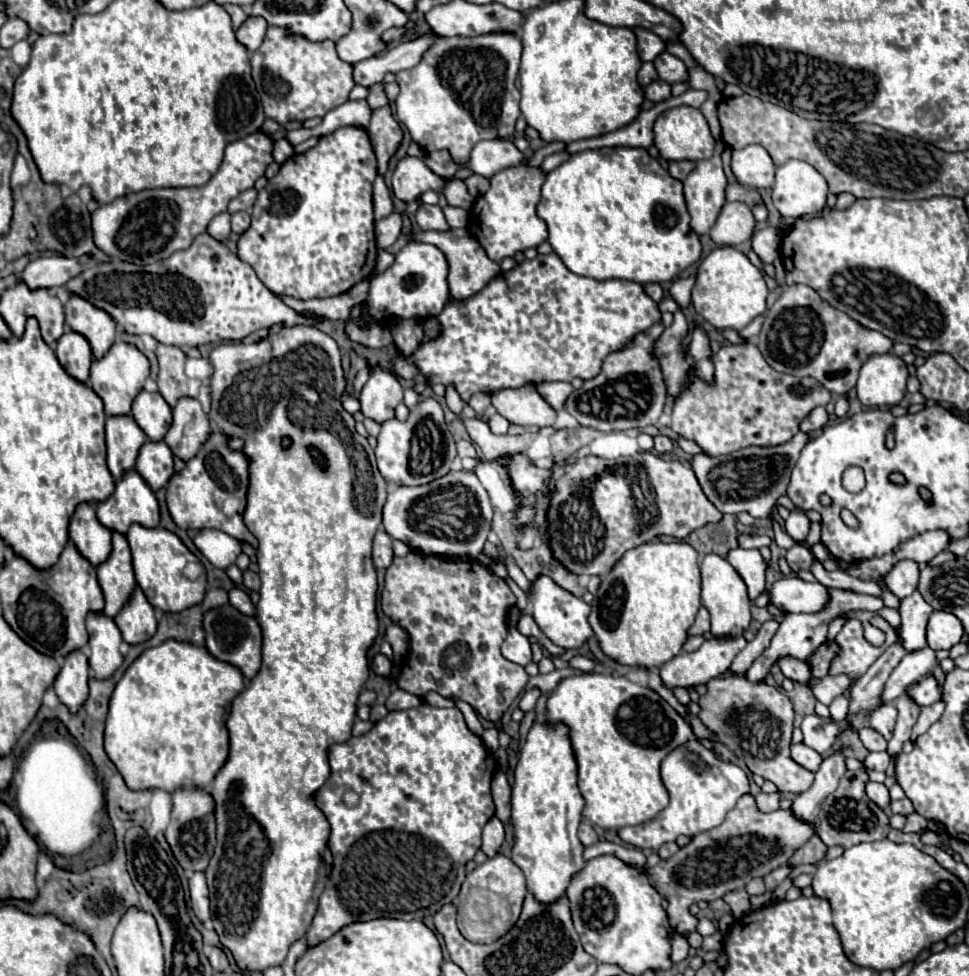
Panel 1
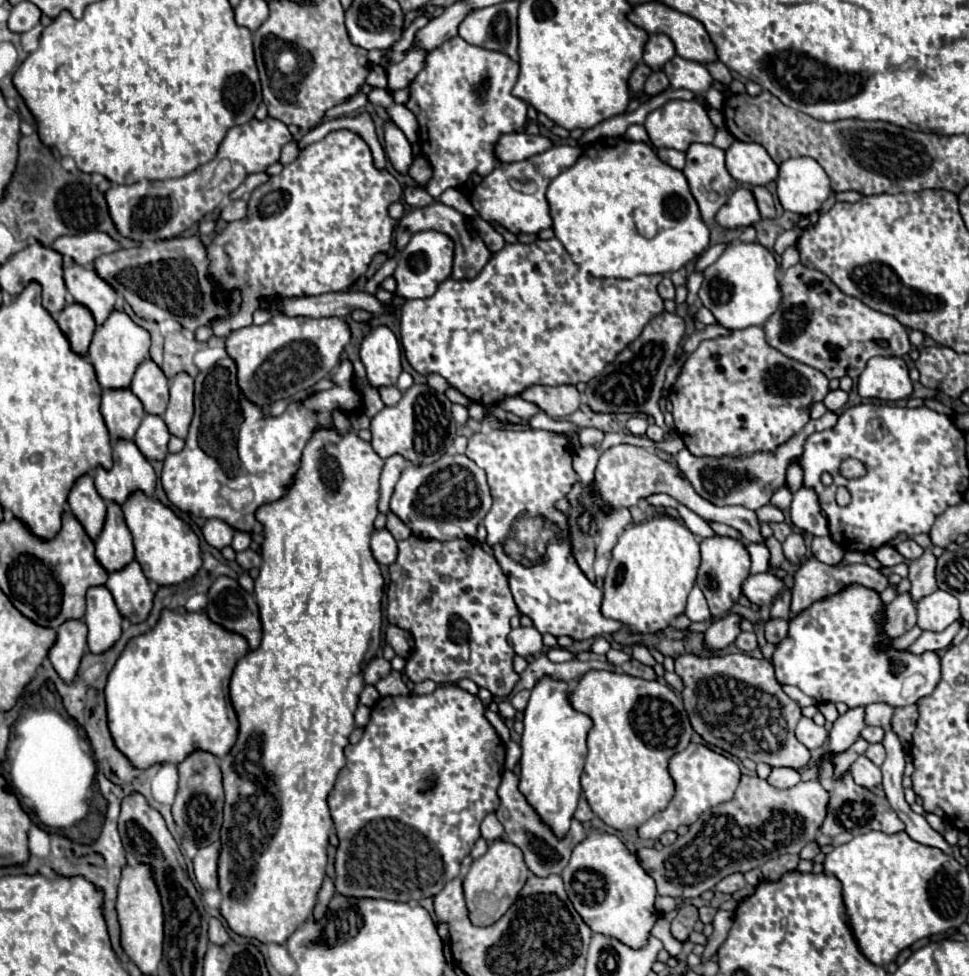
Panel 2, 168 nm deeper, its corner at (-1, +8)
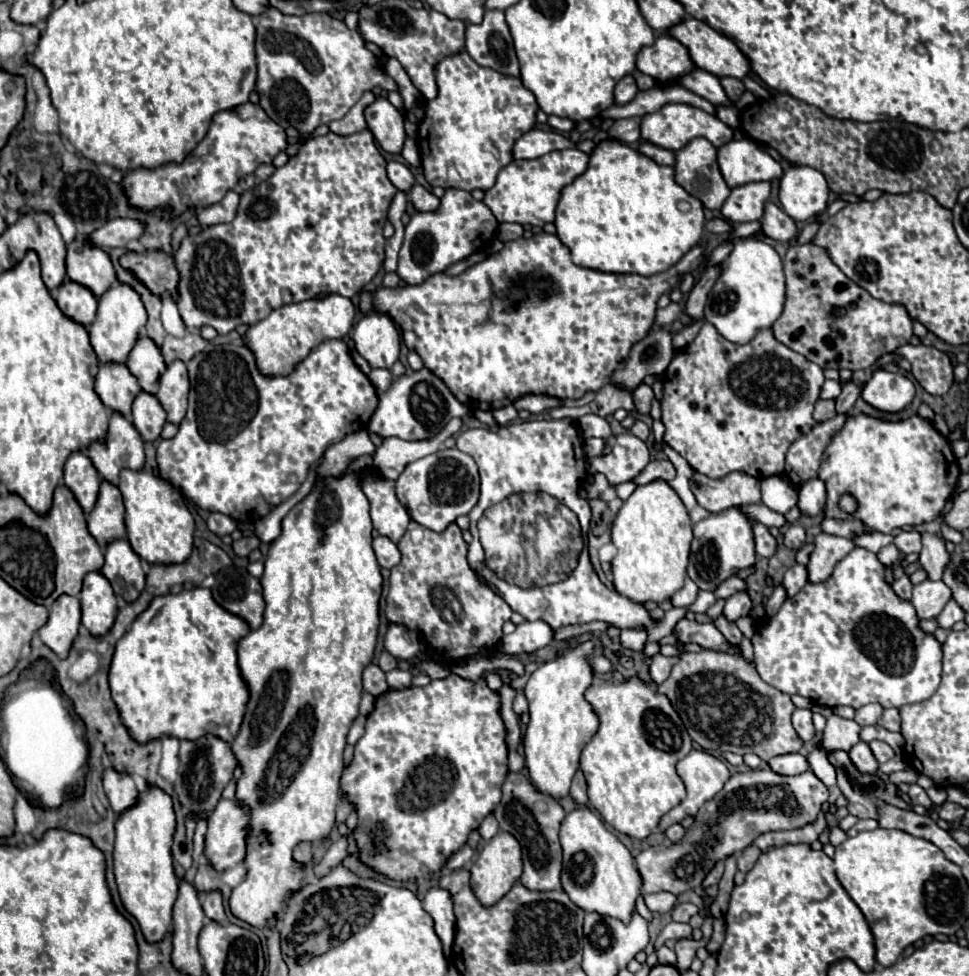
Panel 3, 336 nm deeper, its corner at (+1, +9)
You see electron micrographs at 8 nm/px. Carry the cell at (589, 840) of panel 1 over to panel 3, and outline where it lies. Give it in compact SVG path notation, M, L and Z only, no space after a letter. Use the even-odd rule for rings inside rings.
M581 770L575 774L573 778L573 786L571 786L571 798L575 800L575 804L579 806L587 806L587 784L585 784L585 778L581 774Z

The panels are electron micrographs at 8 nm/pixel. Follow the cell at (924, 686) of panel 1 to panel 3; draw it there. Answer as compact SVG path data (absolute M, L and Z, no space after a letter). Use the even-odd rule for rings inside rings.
M855 546L821 584L807 582L797 596L787 598L781 610L755 628L751 638L759 676L785 694L799 694L813 704L835 708L853 706L855 710L877 702L883 708L901 708L905 704L929 698L941 682L941 644L935 636L917 628L917 614L911 602L897 598L883 580L885 566L865 548Z

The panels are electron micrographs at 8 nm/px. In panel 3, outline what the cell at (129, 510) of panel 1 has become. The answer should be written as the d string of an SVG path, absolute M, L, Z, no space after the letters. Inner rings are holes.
M121 414L111 416L107 440L103 444L91 444L87 448L87 456L91 458L99 476L113 482L113 486L119 486L119 472L123 468L143 470L145 466L143 440L135 426Z

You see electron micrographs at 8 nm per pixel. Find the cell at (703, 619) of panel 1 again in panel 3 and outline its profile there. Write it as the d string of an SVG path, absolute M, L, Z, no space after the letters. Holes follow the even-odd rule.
M687 578L687 580L685 580L685 586L671 598L671 602L673 602L673 606L677 606L677 608L687 608L687 606L691 606L691 604L697 600L697 594L699 594L697 584L695 584L691 578Z

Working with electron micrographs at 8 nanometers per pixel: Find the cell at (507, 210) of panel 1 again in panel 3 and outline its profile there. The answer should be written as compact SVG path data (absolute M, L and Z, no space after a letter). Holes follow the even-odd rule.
M577 146L567 150L555 150L553 154L545 154L535 160L513 160L509 166L499 170L495 184L489 190L485 190L483 202L489 206L497 222L543 226L547 222L553 222L555 218L555 206L561 188L579 174L583 174L587 162L589 156L581 152Z

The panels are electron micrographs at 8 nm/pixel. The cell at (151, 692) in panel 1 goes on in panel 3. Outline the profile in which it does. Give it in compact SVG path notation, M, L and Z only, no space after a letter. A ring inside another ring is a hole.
M189 586L179 594L153 598L149 608L137 616L129 632L125 632L125 636L117 642L109 670L113 702L133 742L153 742L165 736L197 740L203 734L213 734L223 742L231 742L239 732L249 700L247 684L243 682L237 666L237 644L245 638L245 634L249 634L247 622L225 612L207 588Z

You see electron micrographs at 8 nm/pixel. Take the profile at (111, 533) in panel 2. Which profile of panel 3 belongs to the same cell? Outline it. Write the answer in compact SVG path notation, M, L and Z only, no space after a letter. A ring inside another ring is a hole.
M103 480L97 504L93 512L87 516L89 532L101 548L107 548L117 538L125 538L127 530L123 522L123 510L125 508L119 488Z

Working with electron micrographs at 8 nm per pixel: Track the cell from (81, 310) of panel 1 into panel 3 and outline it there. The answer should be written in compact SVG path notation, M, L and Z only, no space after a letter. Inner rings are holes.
M75 238L67 248L67 278L89 288L95 296L101 296L111 282L115 282L115 268L109 254L91 246L83 238Z

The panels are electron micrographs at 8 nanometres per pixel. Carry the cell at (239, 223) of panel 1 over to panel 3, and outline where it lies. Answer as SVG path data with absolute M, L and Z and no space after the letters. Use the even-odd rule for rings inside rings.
M231 190L231 192L227 192L227 196L221 202L209 206L207 210L201 210L201 214L197 218L203 226L233 222L233 218L237 216L237 206L239 206L239 194Z

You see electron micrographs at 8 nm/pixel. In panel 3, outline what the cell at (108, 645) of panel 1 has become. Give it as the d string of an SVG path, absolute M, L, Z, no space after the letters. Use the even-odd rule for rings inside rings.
M89 572L79 594L83 610L83 626L93 636L103 636L111 630L117 616L117 598L111 584L101 572Z

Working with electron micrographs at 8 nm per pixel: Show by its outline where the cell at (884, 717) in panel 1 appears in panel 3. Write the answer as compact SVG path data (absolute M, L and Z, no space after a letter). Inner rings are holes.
M865 704L863 708L857 710L855 722L857 722L859 726L877 724L877 722L881 720L881 714L883 714L883 706L877 706L877 704Z

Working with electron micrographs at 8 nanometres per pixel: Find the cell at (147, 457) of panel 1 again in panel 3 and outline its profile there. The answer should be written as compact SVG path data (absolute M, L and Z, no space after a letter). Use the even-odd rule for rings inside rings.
M141 392L133 402L131 420L145 442L155 442L161 436L167 416L165 416L165 410L161 408L159 400L153 394Z

